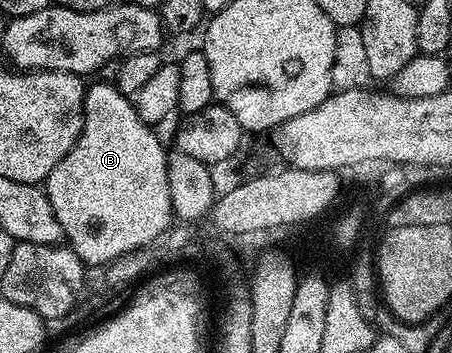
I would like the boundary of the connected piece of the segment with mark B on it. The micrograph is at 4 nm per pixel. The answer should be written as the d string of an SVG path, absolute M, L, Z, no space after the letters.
M98 80L95 86L87 85L81 116L82 130L78 133L76 144L68 156L64 156L64 160L52 168L46 177L44 189L70 249L77 252L87 267L102 268L141 246L149 246L170 229L174 209L168 192L168 150L154 135L155 127L140 120L134 102L121 94L113 82Z

